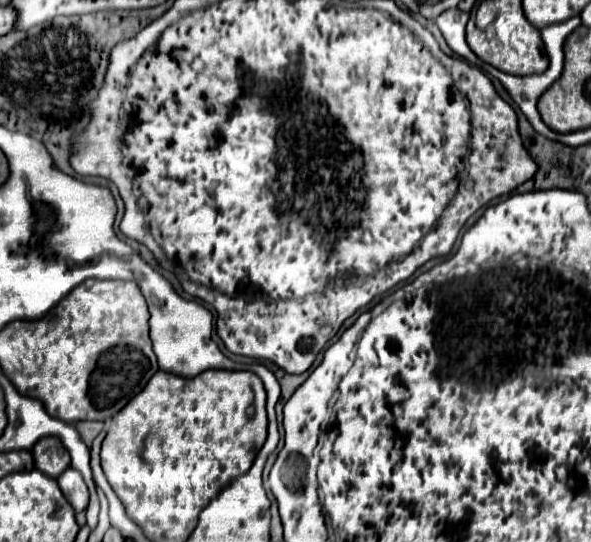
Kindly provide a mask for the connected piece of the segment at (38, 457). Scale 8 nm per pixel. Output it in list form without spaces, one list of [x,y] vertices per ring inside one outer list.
[[[52,436],[38,440],[32,448],[32,454],[34,454],[36,468],[40,472],[46,472],[46,476],[50,478],[58,478],[70,466],[70,456],[66,448],[58,438]]]

